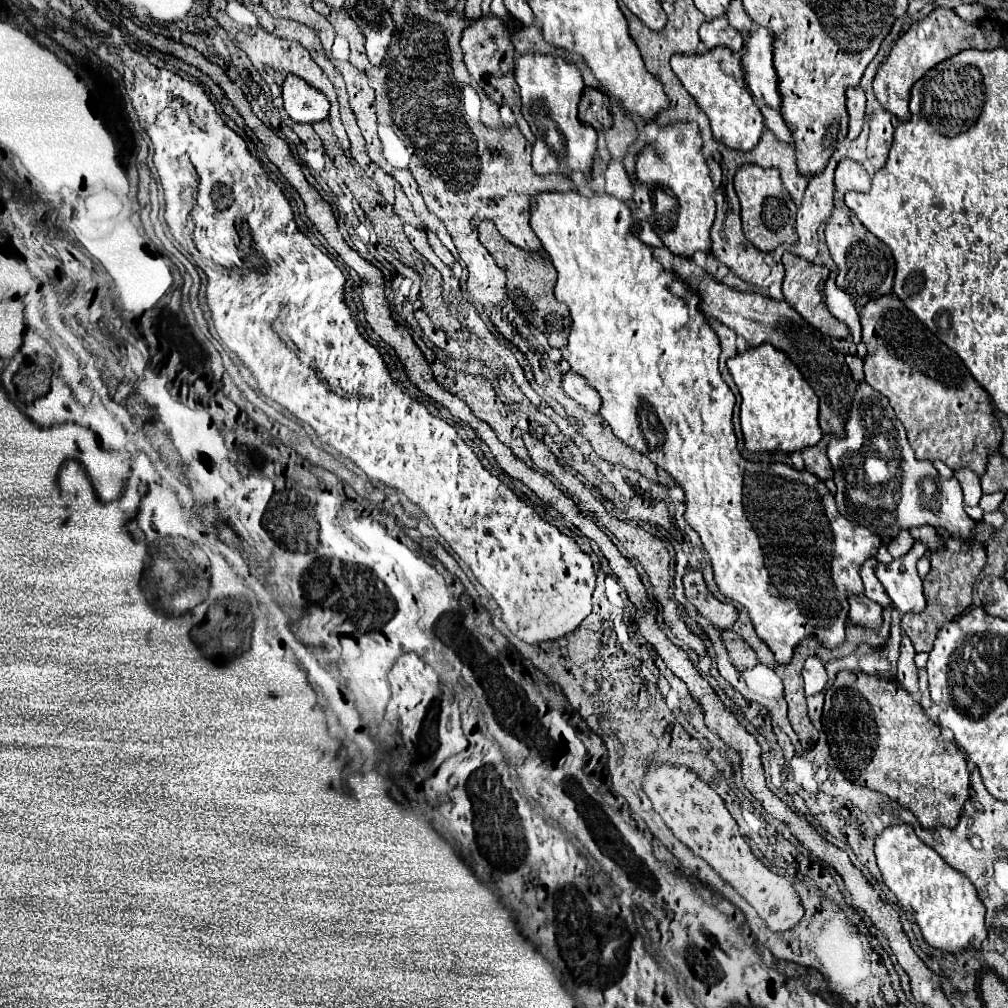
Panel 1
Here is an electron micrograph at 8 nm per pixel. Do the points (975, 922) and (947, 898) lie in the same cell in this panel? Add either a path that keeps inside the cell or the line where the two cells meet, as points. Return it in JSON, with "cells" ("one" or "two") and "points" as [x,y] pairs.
{"cells":"one","points":[[960,919],[958,909]]}

